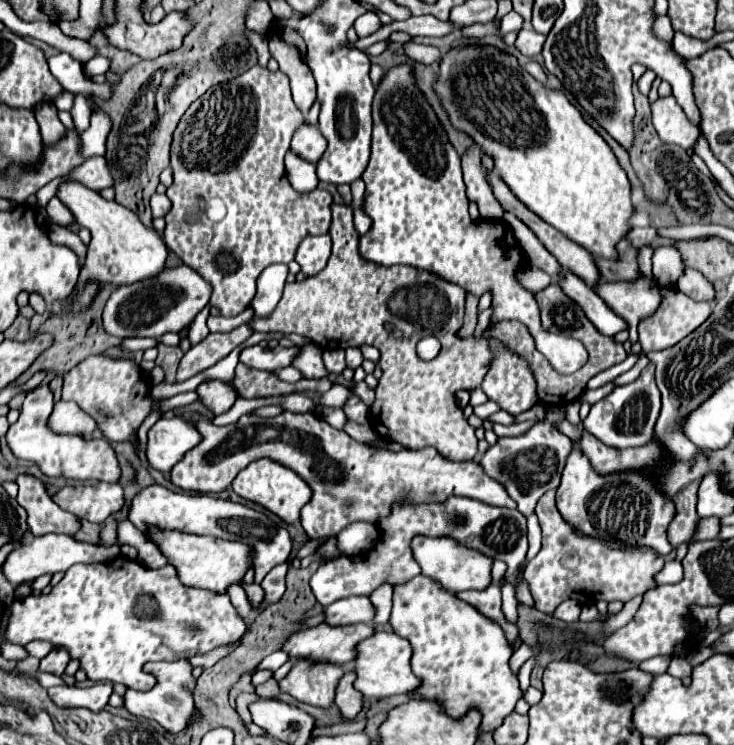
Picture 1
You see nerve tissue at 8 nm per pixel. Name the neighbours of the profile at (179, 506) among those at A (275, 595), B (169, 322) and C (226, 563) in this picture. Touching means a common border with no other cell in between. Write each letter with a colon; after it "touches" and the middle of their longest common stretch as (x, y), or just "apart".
A: touches (271, 569)
B: apart
C: touches (205, 535)

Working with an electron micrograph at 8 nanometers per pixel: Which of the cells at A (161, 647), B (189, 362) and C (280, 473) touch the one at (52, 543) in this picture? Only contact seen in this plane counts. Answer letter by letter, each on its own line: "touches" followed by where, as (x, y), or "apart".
A: touches (92, 563)
B: apart
C: apart

